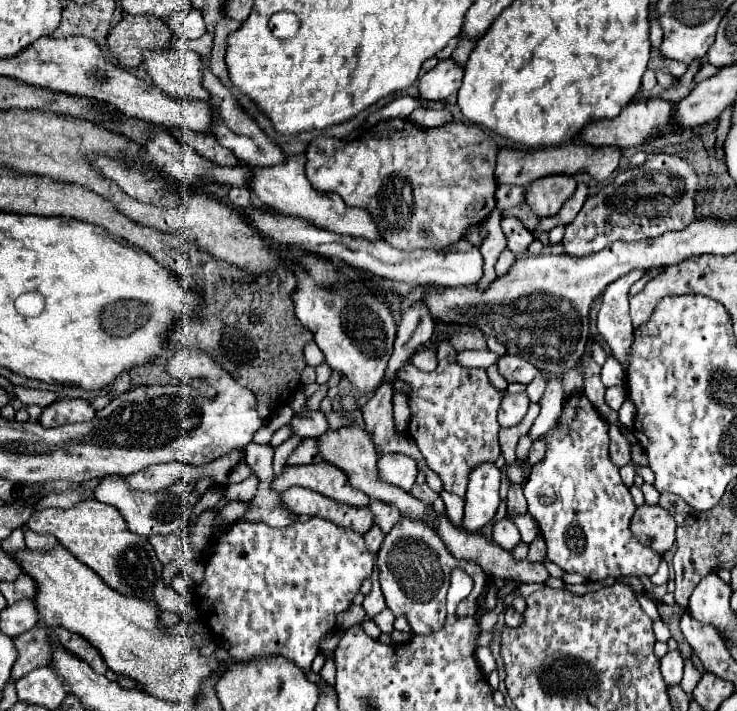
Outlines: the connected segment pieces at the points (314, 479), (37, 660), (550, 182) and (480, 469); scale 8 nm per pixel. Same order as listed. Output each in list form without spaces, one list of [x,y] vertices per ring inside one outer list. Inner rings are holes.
[[[327,462],[309,464],[309,466],[287,466],[281,472],[281,476],[273,482],[273,488],[283,492],[291,486],[315,490],[315,492],[329,496],[343,504],[353,504],[353,506],[369,504],[369,496],[365,492],[359,492],[357,488],[353,488],[349,484],[347,474]]]
[[[35,626],[29,632],[15,636],[15,646],[19,650],[19,658],[13,666],[13,680],[27,676],[35,668],[51,664],[53,646],[51,646],[51,630],[49,628]]]
[[[547,176],[529,184],[527,204],[539,218],[555,216],[561,206],[573,196],[577,182],[573,176]]]
[[[481,464],[471,472],[465,494],[465,518],[463,518],[463,524],[469,532],[477,532],[487,522],[493,520],[501,504],[499,484],[501,472],[495,464]]]

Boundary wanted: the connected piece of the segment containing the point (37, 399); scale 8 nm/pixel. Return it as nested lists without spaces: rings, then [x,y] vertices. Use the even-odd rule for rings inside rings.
[[[15,386],[13,394],[23,402],[23,404],[37,404],[41,408],[53,404],[59,400],[59,394],[57,392],[49,392],[49,390],[27,390],[27,388],[21,388],[21,386]]]

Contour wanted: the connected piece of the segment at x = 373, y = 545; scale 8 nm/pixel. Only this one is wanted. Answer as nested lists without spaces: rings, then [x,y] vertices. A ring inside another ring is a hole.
[[[373,524],[371,530],[365,534],[365,542],[369,544],[369,550],[371,550],[373,554],[375,554],[377,548],[381,546],[381,540],[383,540],[383,530],[381,530],[377,524]]]

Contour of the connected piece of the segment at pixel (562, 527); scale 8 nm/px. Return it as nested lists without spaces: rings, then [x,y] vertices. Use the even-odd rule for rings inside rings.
[[[575,392],[563,402],[563,412],[557,424],[541,436],[547,444],[545,458],[533,466],[529,482],[523,486],[529,514],[537,522],[541,536],[547,544],[547,558],[561,566],[565,572],[583,574],[587,580],[597,582],[607,576],[623,576],[623,574],[645,574],[651,576],[661,562],[661,556],[651,548],[645,548],[631,534],[631,518],[637,510],[629,488],[623,484],[619,476],[619,468],[609,458],[609,436],[607,422],[599,416],[595,406],[587,400],[583,392]]]

